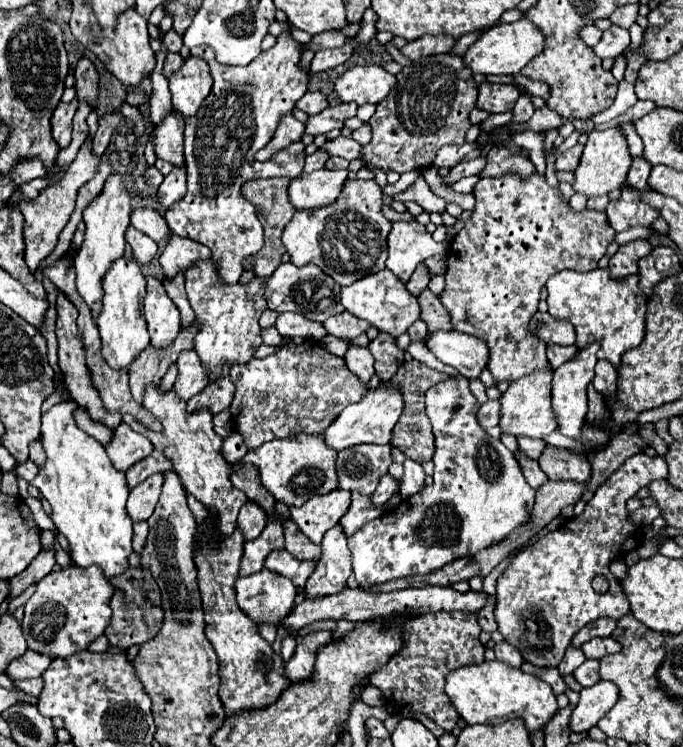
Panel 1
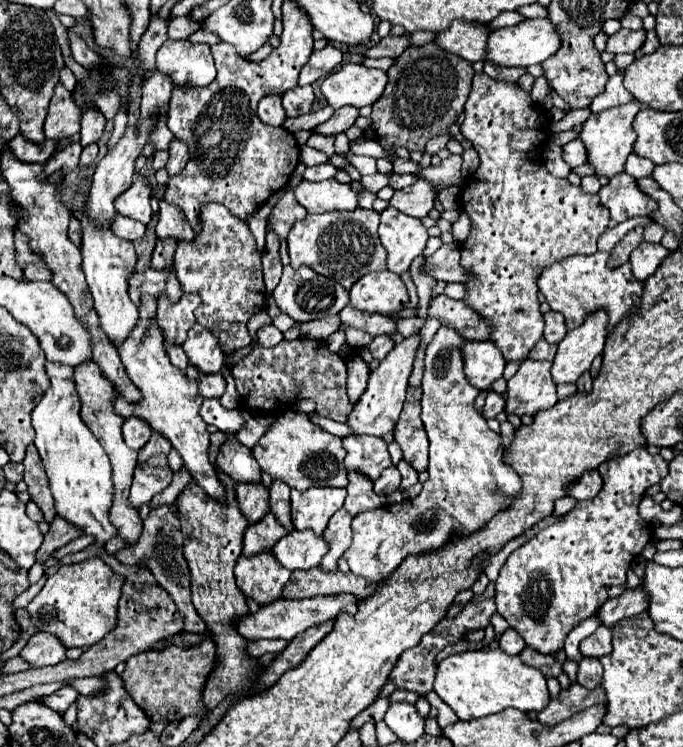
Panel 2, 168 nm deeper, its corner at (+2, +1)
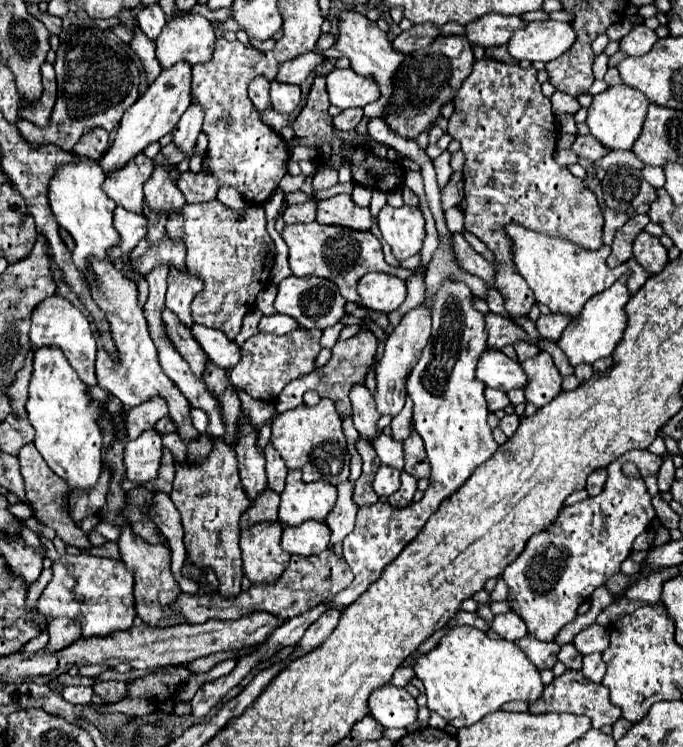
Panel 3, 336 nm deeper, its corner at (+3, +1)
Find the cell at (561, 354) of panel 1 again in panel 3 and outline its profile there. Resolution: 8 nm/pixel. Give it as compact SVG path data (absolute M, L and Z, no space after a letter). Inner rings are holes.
M520 340L520 344L514 344L514 350L516 350L516 354L518 354L518 362L524 362L524 360L540 354L540 348L538 348L536 344L524 342L524 340Z

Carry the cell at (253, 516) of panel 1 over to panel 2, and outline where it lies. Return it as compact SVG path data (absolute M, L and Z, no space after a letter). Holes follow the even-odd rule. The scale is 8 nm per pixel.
M237 484L235 486L239 508L249 522L261 520L265 510L269 510L269 490L259 484Z

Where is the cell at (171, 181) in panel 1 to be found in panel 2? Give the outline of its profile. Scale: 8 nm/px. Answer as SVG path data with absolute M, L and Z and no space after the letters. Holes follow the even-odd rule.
M173 138L173 142L169 144L169 162L167 162L169 176L175 176L177 172L181 172L187 162L189 162L187 144L183 140L179 140L179 138Z

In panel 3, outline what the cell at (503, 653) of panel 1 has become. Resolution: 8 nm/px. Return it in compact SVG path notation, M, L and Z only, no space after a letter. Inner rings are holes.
M506 612L502 616L496 616L494 624L492 624L492 630L508 642L516 642L516 640L520 640L528 634L524 620L516 612Z

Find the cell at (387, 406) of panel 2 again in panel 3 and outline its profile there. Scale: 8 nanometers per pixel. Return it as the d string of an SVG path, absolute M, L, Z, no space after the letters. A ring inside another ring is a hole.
M418 306L404 314L402 322L394 328L394 332L386 340L386 350L376 364L376 392L374 402L380 416L398 416L404 408L404 396L406 396L406 380L408 372L416 366L416 360L420 360L420 352L426 348L430 338L430 312L424 306Z

